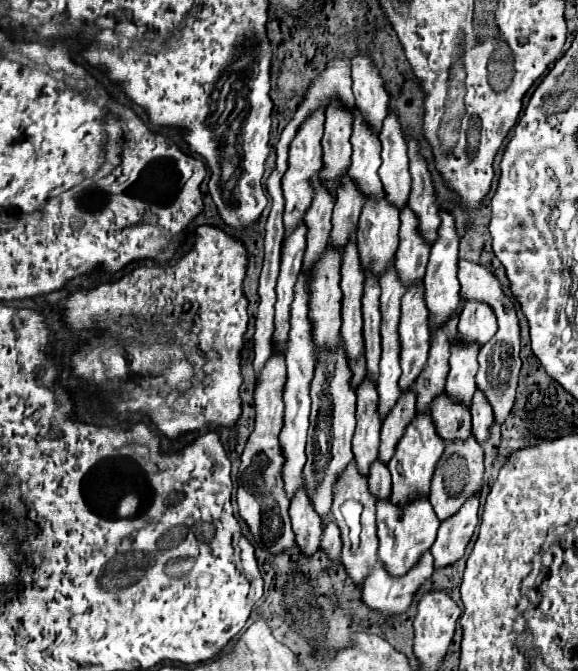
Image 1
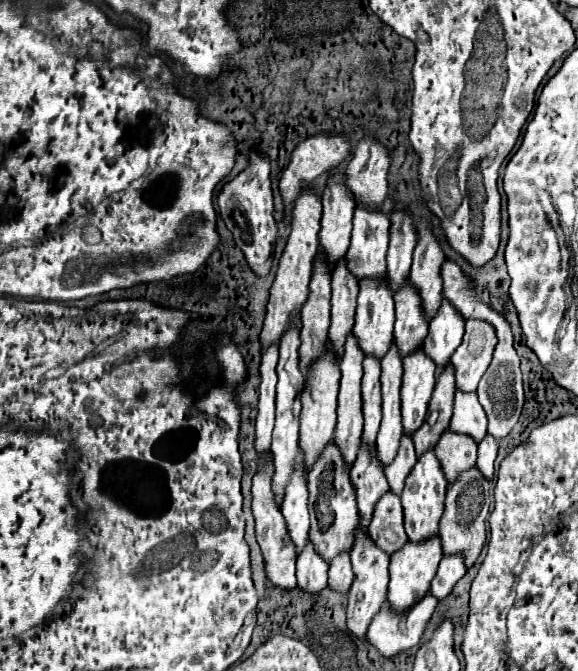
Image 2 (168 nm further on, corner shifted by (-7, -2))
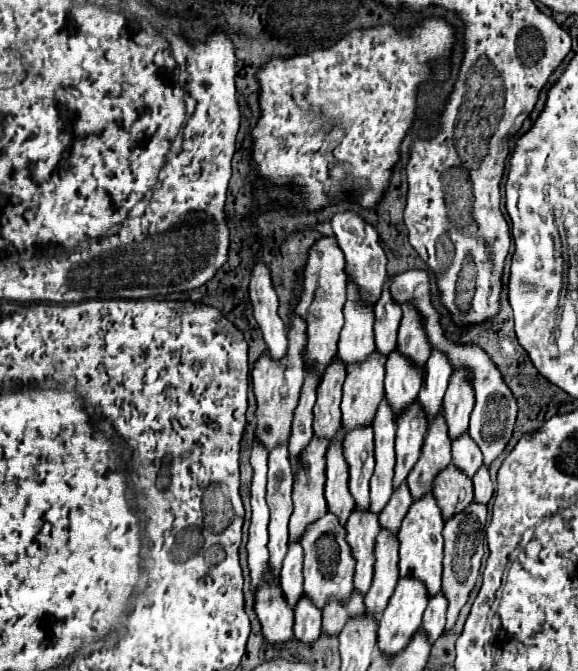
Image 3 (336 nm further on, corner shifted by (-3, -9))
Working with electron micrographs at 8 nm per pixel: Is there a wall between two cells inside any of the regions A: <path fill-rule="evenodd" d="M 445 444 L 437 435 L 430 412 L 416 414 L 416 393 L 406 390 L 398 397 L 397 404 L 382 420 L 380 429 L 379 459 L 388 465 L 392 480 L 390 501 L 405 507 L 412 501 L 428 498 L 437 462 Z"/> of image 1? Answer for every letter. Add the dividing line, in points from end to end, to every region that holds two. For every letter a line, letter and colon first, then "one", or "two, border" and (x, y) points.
A: two, border (415, 413), (396, 442), (396, 447), (388, 464)

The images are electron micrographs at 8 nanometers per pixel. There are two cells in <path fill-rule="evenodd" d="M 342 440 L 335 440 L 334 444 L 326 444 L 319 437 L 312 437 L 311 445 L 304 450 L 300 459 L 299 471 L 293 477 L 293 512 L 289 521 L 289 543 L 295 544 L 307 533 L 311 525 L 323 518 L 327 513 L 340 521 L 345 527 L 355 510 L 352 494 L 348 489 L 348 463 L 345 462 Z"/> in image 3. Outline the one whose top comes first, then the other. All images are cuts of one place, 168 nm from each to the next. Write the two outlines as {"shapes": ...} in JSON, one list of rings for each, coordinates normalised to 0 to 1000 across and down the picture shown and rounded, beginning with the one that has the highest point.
{"shapes":[[[[540,651],[538,663],[526,671],[524,681],[519,684],[517,702],[507,711],[507,763],[500,776],[500,809],[510,811],[531,794],[538,782],[552,776],[567,765],[567,753],[562,748],[562,718],[564,709],[564,674],[569,662],[552,651]]],[[[590,654],[580,656],[578,662],[569,662],[564,674],[562,748],[567,765],[574,765],[597,785],[614,753],[609,736],[604,736],[602,690],[597,689],[592,663]]]]}

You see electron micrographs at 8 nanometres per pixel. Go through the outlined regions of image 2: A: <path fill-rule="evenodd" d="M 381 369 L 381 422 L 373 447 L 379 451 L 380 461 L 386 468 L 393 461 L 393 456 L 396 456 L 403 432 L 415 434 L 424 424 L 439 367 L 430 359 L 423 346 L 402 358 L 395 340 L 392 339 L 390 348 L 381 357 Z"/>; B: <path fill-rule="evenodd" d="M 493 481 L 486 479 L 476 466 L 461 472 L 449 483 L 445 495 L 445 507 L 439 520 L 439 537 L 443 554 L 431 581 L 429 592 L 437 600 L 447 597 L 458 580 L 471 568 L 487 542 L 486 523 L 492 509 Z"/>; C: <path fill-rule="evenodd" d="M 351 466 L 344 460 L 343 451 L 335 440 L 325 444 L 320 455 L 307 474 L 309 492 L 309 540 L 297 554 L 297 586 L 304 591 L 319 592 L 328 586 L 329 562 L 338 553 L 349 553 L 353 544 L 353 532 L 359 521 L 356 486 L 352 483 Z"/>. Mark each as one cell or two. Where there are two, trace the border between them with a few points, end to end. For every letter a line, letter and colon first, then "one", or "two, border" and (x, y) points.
A: two, border (403, 358), (400, 387), (400, 418), (404, 431)
B: two, border (443, 554), (460, 552), (466, 559), (467, 567)
C: two, border (309, 540), (314, 544), (314, 548), (329, 561)

